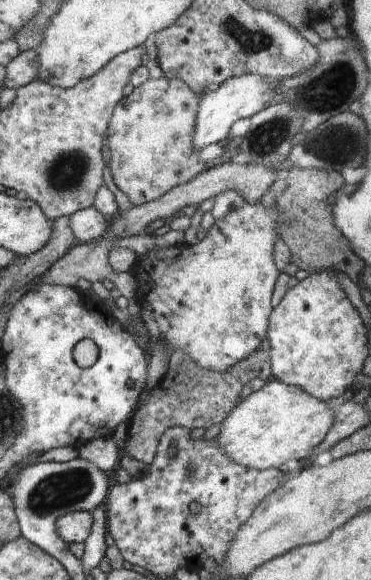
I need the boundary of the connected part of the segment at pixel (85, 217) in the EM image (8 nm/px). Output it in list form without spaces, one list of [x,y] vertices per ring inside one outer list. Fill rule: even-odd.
[[[95,206],[80,209],[69,216],[70,227],[78,243],[89,243],[101,239],[107,227],[104,214]]]

